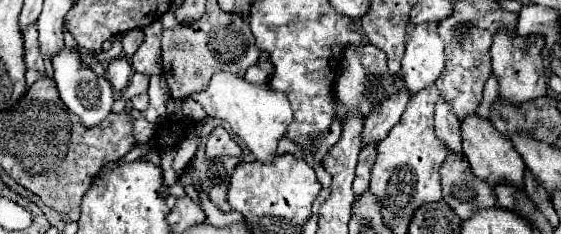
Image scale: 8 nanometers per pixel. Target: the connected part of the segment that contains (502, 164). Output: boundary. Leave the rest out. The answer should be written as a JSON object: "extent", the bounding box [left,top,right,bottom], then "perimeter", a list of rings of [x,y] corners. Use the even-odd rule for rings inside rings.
{"extent":[461,114,525,188],"perimeter":[[[475,114],[467,116],[461,122],[461,132],[463,132],[463,154],[467,156],[473,174],[491,184],[513,184],[515,188],[523,188],[523,174],[525,174],[525,164],[521,160],[521,156],[515,152],[513,144],[509,138],[501,136],[493,124],[489,124],[489,120],[481,120]]]}

